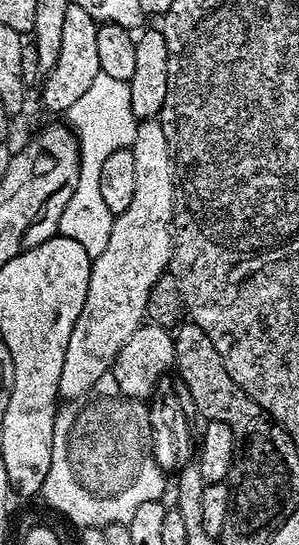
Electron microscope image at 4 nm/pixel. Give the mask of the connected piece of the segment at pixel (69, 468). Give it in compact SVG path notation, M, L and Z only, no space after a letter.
M120 394L94 396L83 402L88 404L78 405L79 413L72 420L66 420L63 414L56 415L49 474L41 493L42 499L47 499L49 507L68 516L73 523L79 524L80 529L104 529L109 524L130 524L133 514L137 514L137 506L164 499L163 491L167 488L168 480L154 457L148 405L142 399Z

